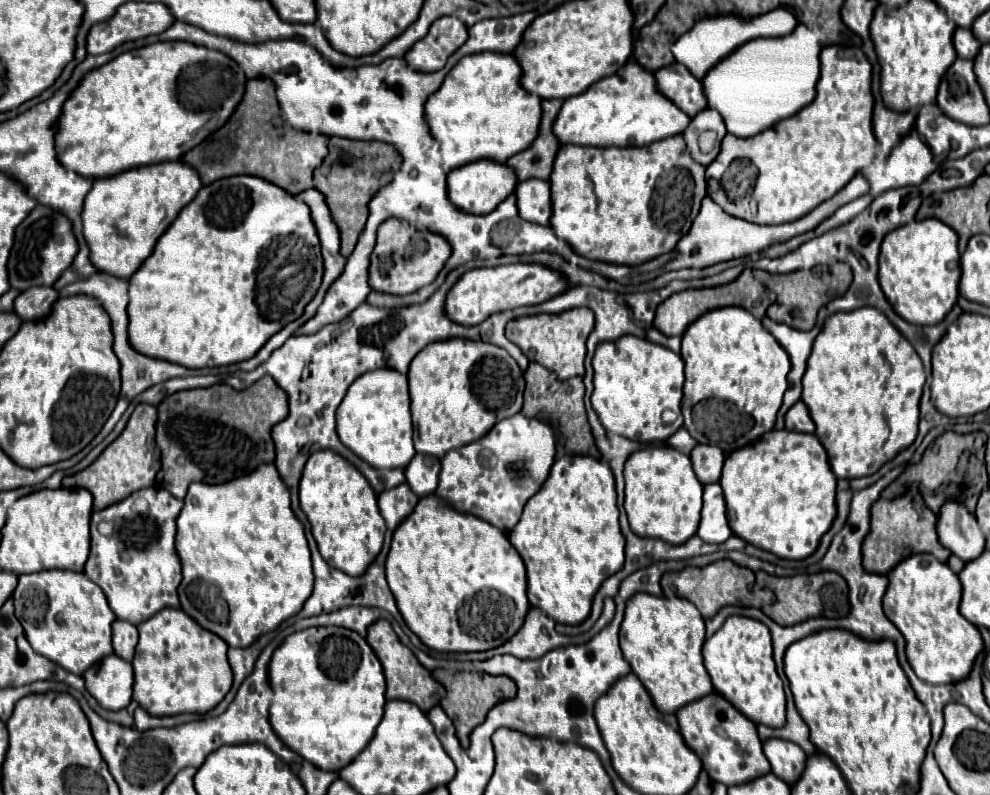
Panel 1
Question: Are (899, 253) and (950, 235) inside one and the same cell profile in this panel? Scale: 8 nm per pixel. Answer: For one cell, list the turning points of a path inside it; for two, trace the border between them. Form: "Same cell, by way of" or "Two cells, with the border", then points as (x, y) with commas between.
Same cell, by way of (905, 247)

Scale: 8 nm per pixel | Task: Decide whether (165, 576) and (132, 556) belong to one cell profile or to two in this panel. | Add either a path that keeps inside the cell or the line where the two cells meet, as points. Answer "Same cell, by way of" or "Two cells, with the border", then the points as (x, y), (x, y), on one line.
Same cell, by way of (164, 566)

